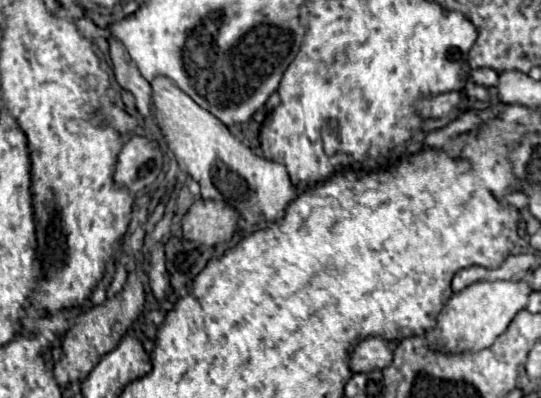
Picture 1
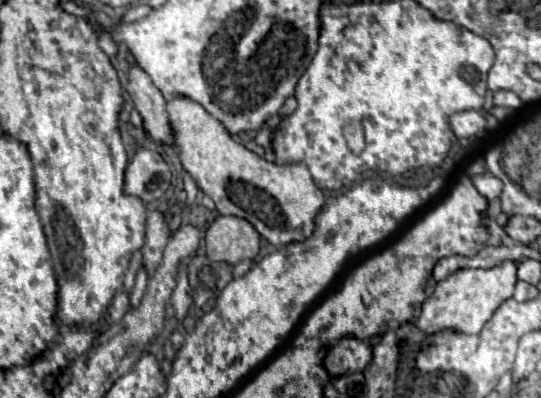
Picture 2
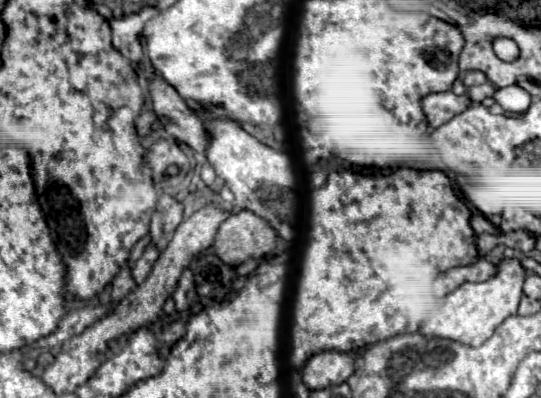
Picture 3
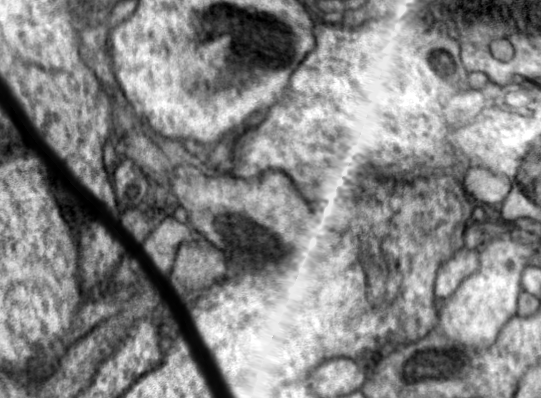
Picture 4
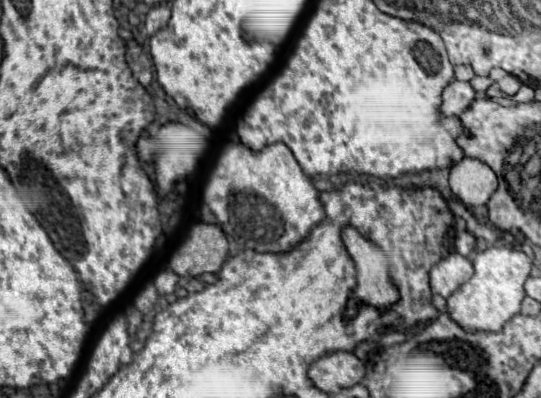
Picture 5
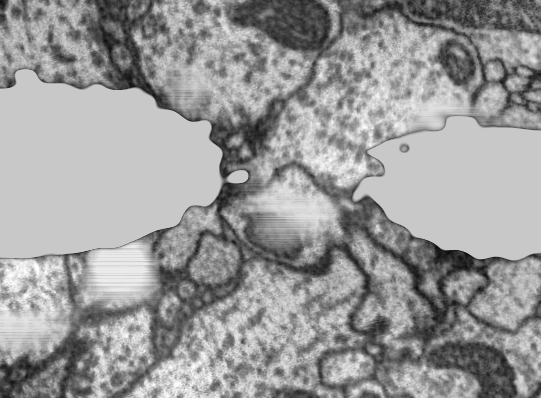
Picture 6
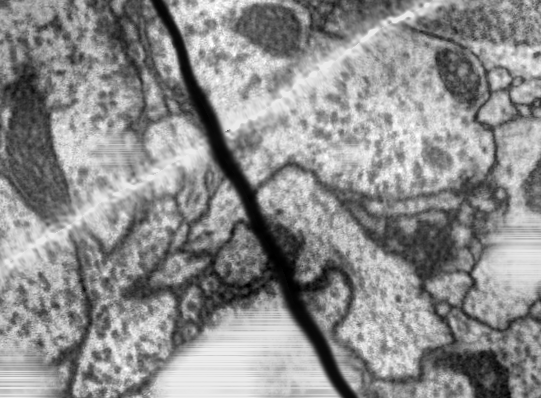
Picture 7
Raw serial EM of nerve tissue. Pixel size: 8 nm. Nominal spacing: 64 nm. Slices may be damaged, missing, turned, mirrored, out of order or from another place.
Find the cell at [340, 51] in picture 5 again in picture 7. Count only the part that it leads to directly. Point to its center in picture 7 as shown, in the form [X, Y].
[391, 113]

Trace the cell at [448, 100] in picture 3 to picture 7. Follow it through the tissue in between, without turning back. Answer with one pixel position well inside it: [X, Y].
[498, 109]

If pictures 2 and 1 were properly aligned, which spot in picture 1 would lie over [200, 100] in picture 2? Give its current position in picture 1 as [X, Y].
[187, 91]

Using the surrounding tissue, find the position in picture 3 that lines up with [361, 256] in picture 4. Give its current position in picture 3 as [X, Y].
[336, 251]

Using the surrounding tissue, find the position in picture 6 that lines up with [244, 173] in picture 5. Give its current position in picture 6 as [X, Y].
[255, 194]

